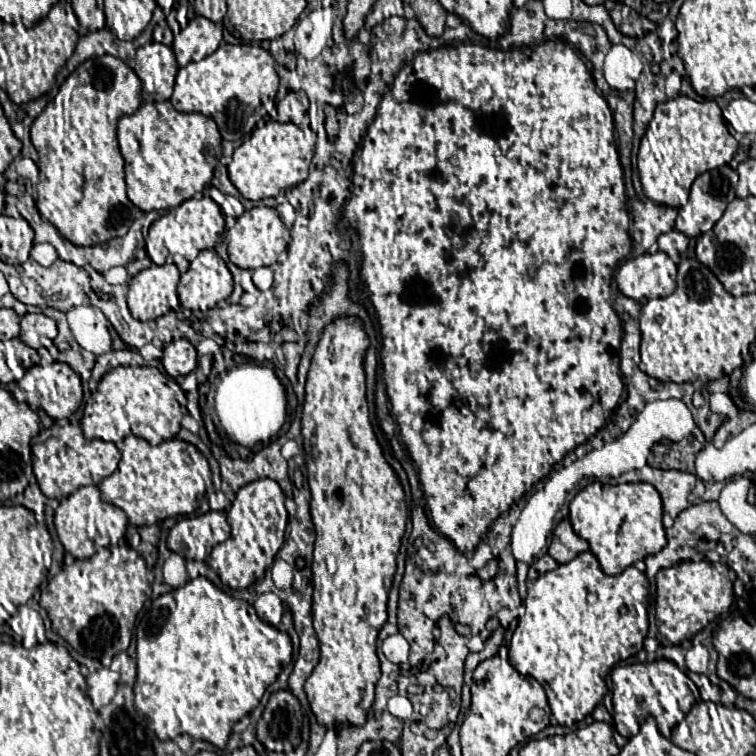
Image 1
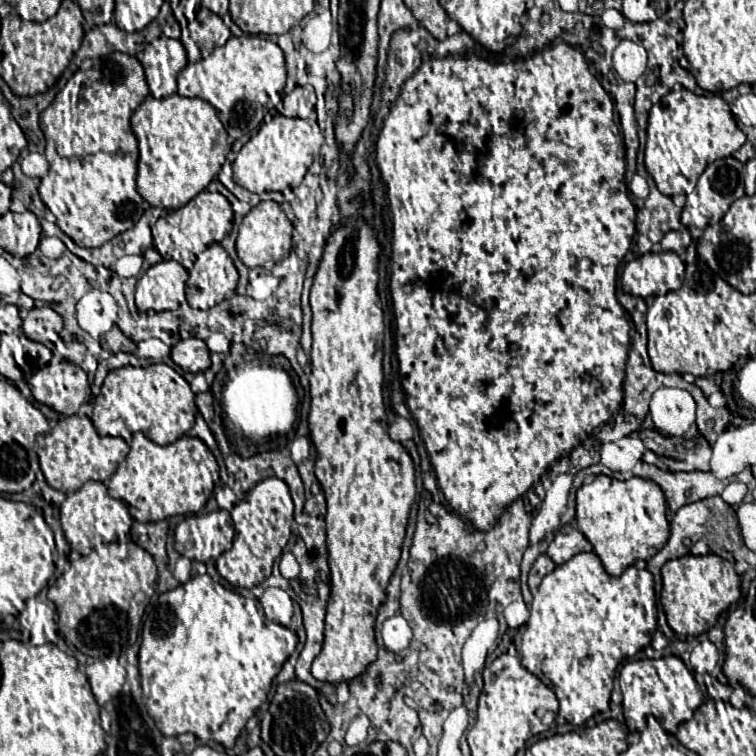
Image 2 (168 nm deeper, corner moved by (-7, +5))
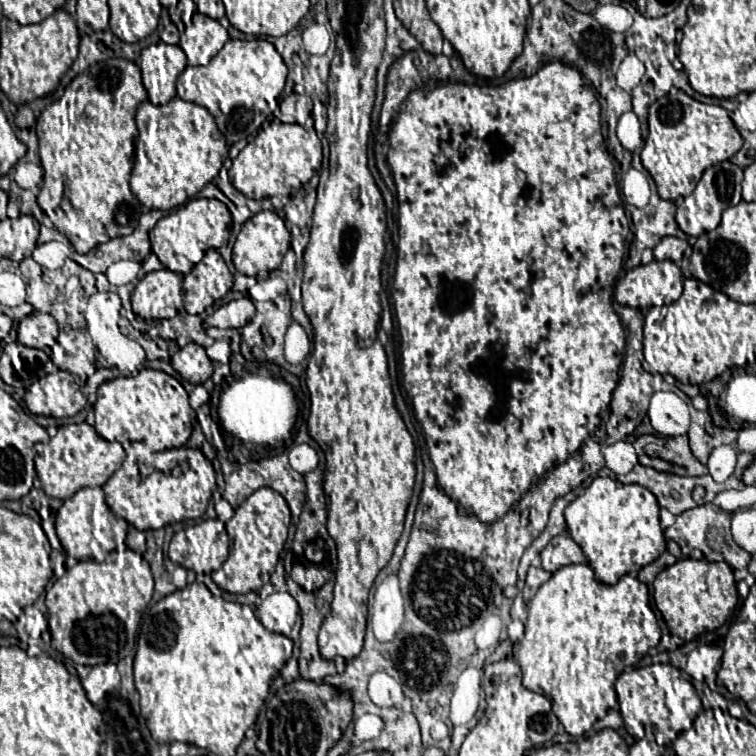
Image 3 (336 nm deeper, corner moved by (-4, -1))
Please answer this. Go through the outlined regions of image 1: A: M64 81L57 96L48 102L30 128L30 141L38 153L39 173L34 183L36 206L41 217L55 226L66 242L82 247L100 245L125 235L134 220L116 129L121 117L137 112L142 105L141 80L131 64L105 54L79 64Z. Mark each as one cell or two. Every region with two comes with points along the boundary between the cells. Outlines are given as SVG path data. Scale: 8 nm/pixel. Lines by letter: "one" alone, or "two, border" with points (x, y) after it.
A: one

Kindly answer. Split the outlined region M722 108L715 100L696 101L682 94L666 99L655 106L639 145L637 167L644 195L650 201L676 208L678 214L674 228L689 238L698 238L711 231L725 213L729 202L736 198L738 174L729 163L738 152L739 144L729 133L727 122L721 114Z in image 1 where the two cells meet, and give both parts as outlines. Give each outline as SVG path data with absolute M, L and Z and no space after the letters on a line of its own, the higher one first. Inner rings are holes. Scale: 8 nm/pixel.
M682 94L673 99L666 99L664 103L658 103L655 106L652 118L642 135L637 154L638 174L646 198L660 205L681 208L689 202L691 186L699 175L730 163L738 152L739 144L729 133L727 122L721 114L722 108L722 105L715 100L696 101Z
M729 164L699 175L695 179L693 186L691 186L689 202L685 206L677 209L678 214L674 228L689 238L698 238L698 236L711 231L717 221L721 219L723 213L725 213L729 202L736 198L735 186L737 186L737 182L738 174Z

